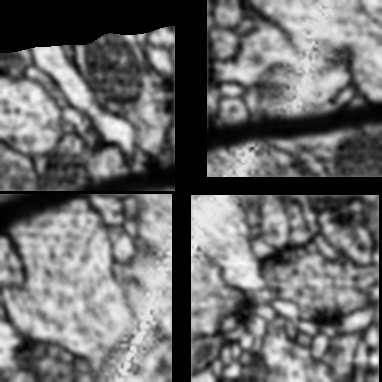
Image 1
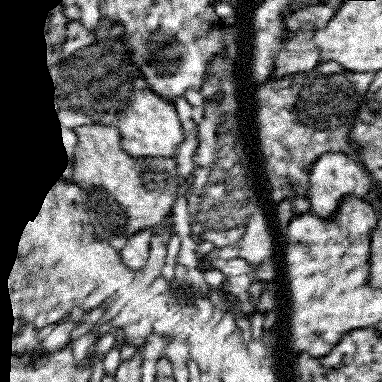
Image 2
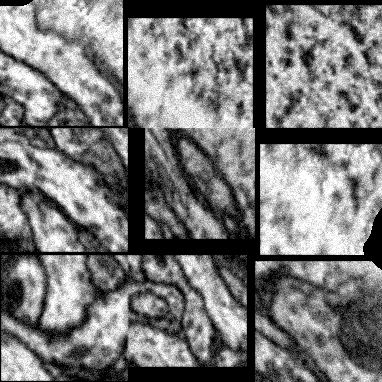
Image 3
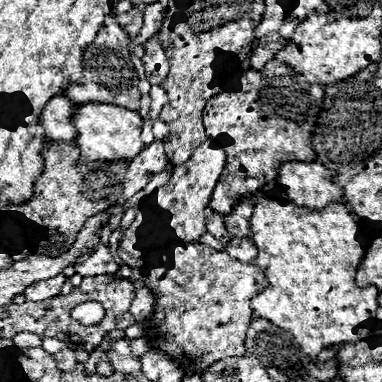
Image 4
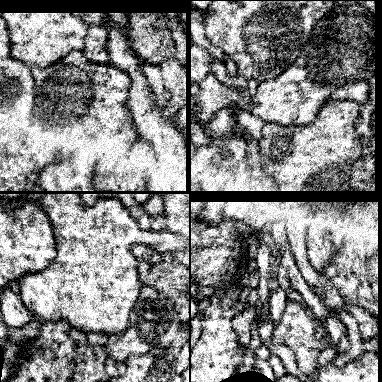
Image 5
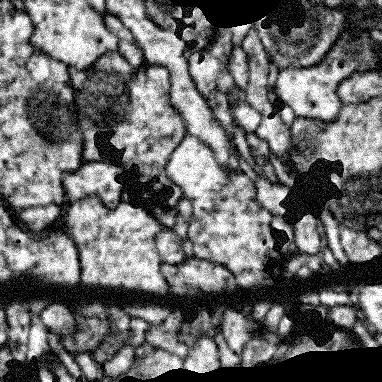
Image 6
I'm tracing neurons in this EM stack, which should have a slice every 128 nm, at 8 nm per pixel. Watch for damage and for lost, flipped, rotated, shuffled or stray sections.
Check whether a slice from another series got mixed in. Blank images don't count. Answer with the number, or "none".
3

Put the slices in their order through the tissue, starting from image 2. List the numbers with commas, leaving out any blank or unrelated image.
2, 5, 6, 1, 4

